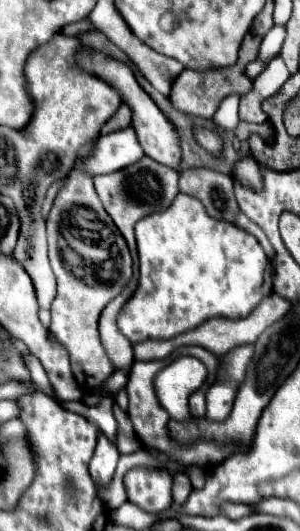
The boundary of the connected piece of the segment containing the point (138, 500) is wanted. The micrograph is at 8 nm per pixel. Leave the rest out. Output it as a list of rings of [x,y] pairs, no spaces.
[[[135,467],[125,475],[127,501],[147,513],[161,513],[171,505],[173,473],[157,467]]]

